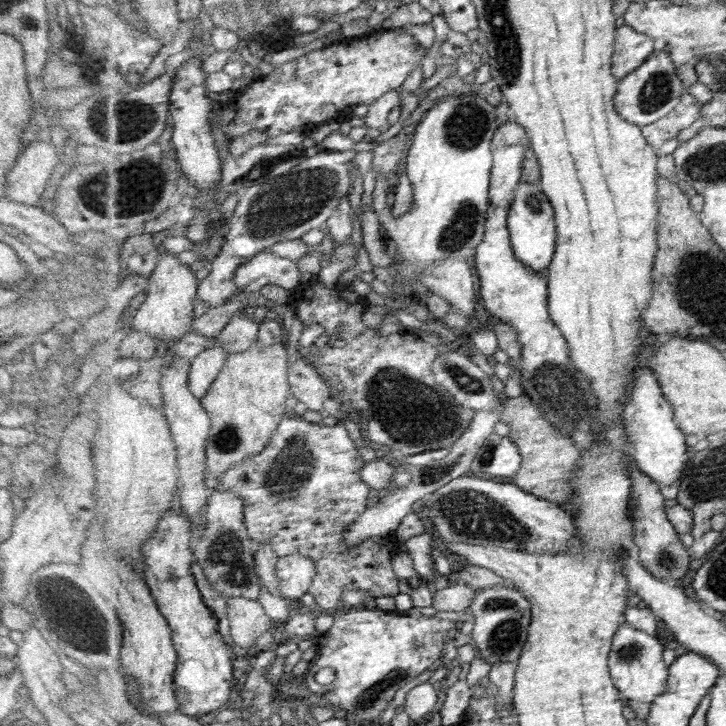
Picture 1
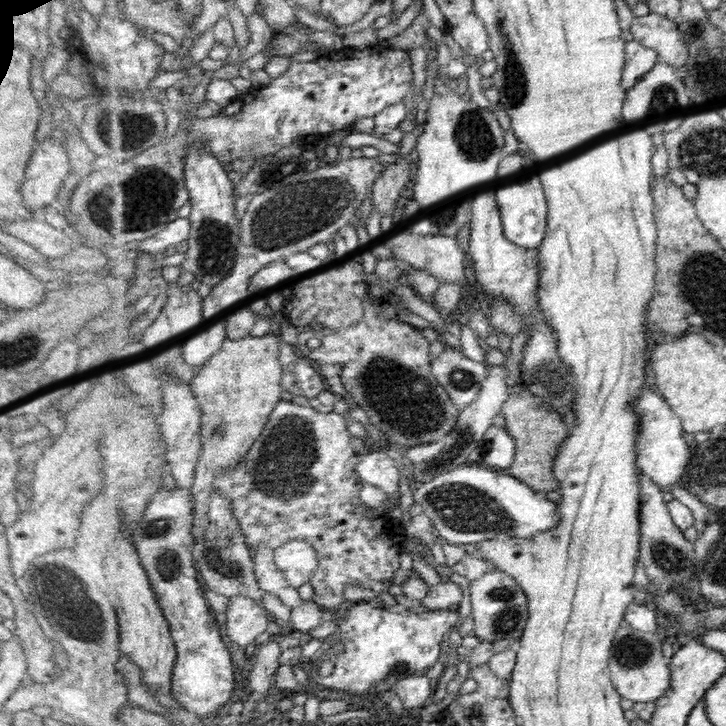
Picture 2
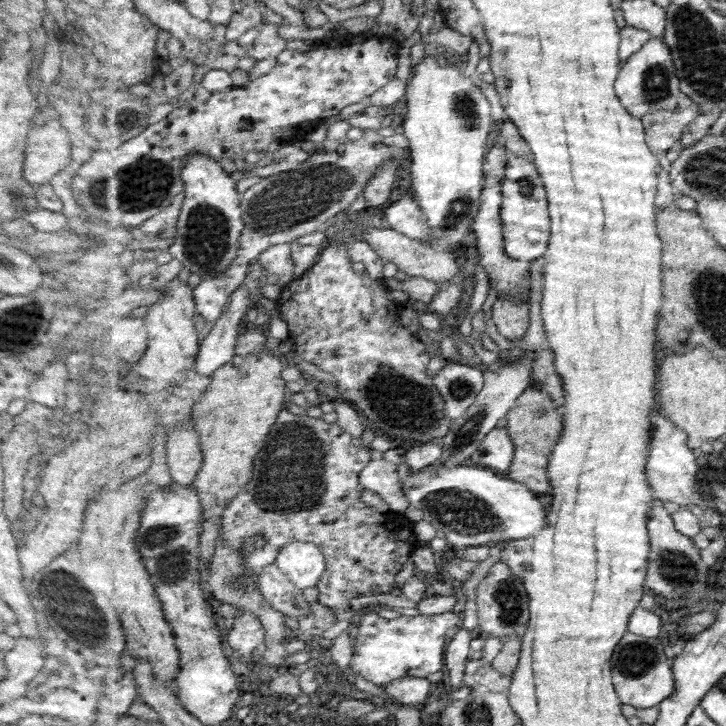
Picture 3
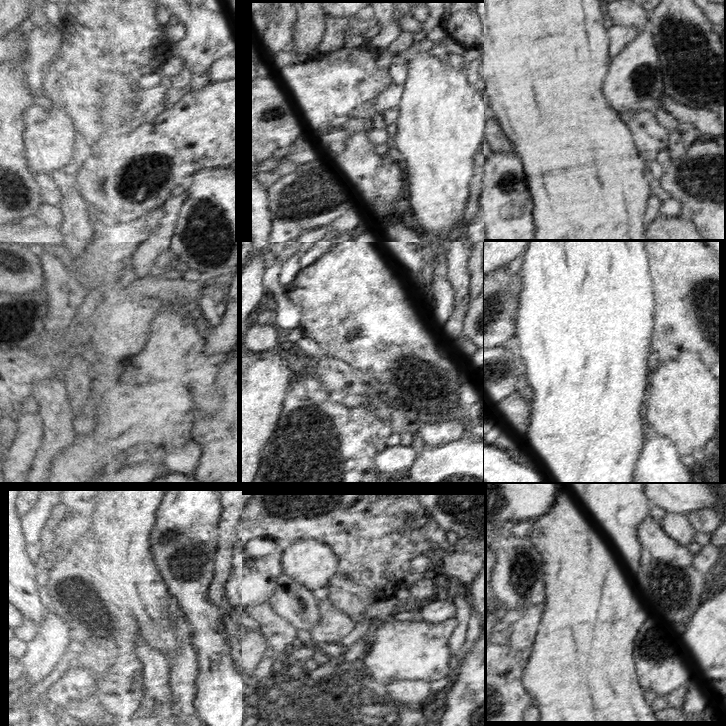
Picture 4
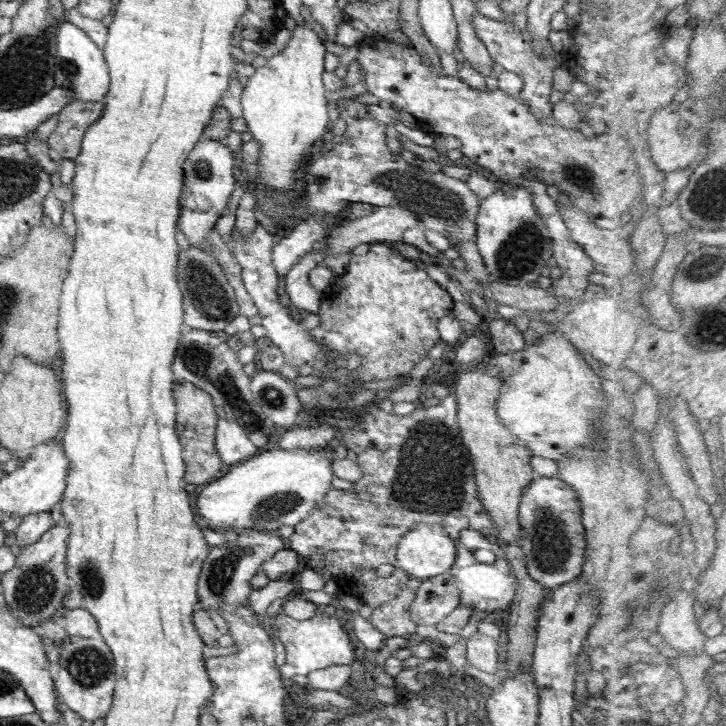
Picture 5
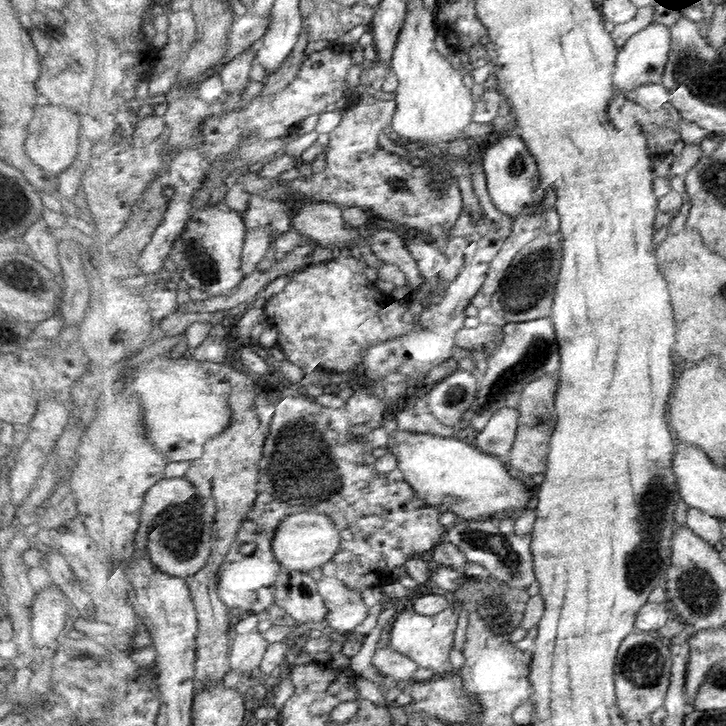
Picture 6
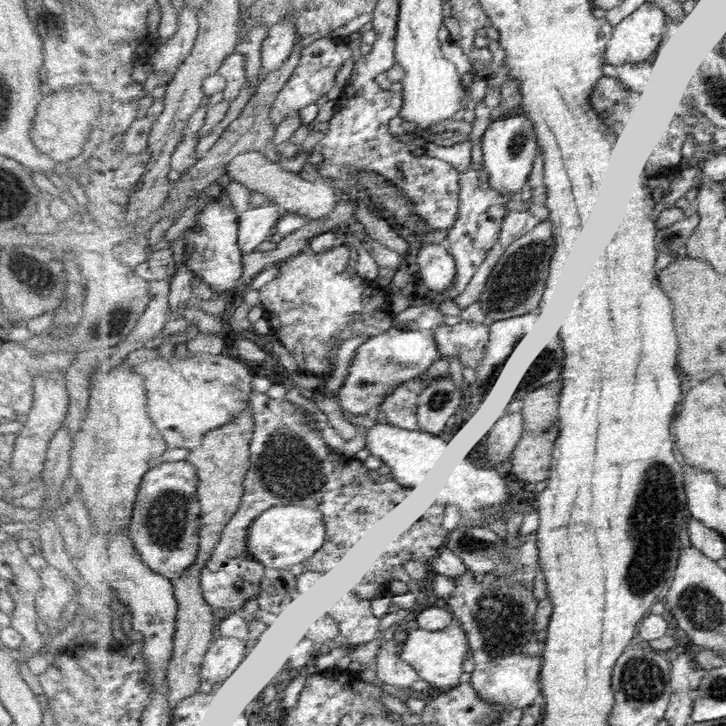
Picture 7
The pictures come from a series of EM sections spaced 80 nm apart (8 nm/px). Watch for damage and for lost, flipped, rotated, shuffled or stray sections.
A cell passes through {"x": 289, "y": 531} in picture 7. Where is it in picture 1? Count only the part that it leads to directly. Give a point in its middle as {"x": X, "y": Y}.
{"x": 297, "y": 573}

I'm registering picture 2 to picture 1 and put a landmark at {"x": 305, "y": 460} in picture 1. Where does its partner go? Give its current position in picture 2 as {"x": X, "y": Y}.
{"x": 301, "y": 449}

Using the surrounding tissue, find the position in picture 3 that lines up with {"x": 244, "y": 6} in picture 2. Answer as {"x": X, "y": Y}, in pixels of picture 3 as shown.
{"x": 241, "y": 0}

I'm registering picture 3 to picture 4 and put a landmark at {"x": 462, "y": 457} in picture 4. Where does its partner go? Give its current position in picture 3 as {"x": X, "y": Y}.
{"x": 443, "y": 473}

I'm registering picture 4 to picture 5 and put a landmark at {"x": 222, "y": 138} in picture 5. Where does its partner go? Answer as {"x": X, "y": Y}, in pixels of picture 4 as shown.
{"x": 489, "y": 142}

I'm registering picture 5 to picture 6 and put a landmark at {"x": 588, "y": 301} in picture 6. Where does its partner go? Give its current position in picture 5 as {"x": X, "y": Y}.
{"x": 143, "y": 307}

